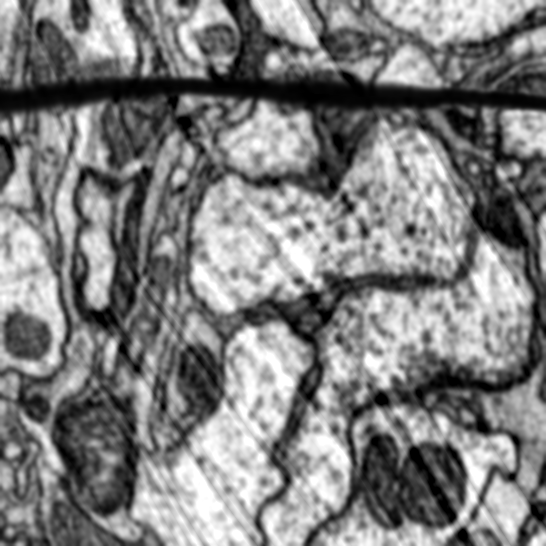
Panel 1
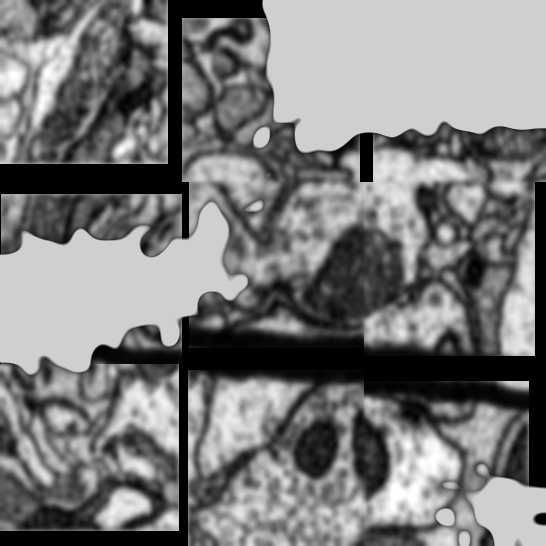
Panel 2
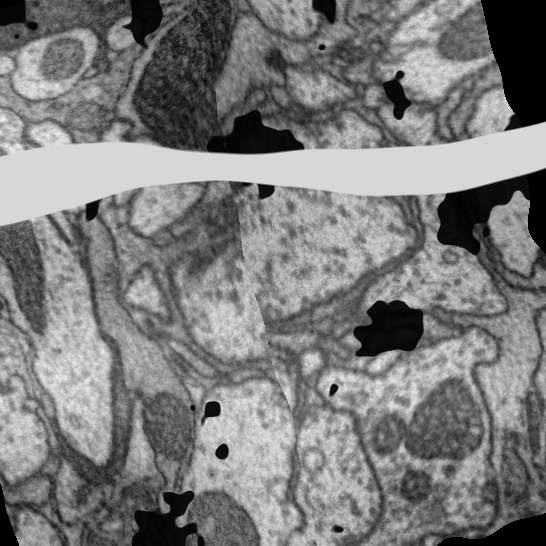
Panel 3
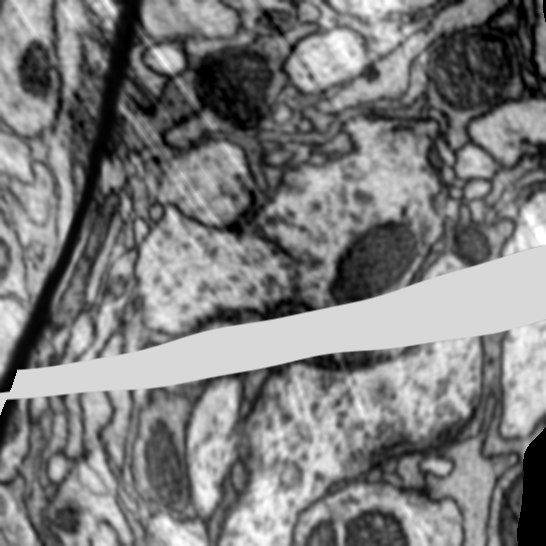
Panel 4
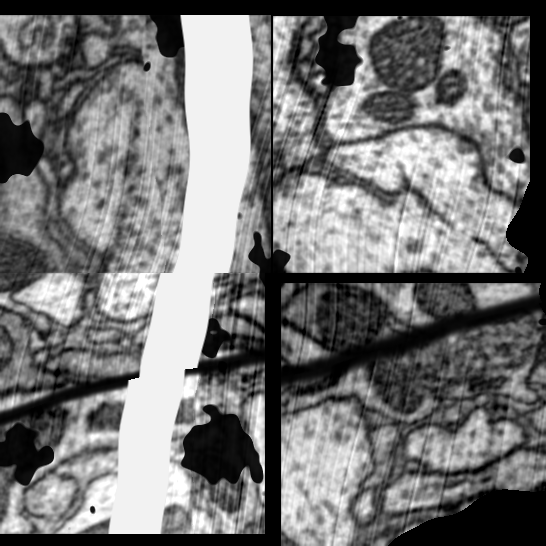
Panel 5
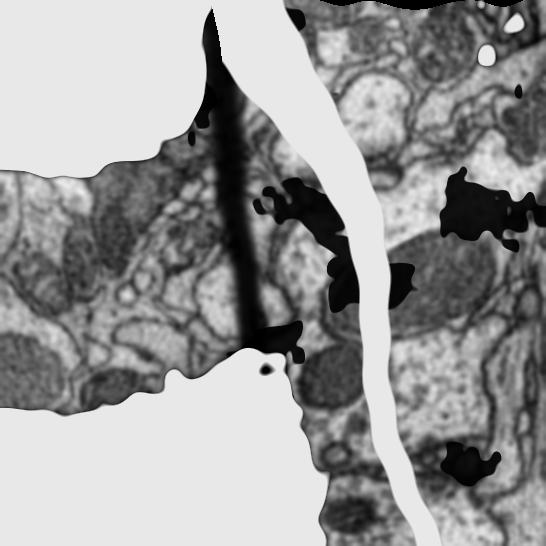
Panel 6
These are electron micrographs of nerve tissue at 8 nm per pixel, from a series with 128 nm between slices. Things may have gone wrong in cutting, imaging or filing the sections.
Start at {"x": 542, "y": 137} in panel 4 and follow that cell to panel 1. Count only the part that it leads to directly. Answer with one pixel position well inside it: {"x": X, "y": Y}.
{"x": 544, "y": 130}

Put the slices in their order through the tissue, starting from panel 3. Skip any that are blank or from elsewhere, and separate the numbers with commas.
3, 5, 1, 4, 2, 6

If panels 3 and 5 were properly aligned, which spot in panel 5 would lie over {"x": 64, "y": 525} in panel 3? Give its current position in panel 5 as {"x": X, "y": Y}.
{"x": 416, "y": 404}

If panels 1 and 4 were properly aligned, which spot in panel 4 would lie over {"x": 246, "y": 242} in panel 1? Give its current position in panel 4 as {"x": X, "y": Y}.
{"x": 192, "y": 258}

